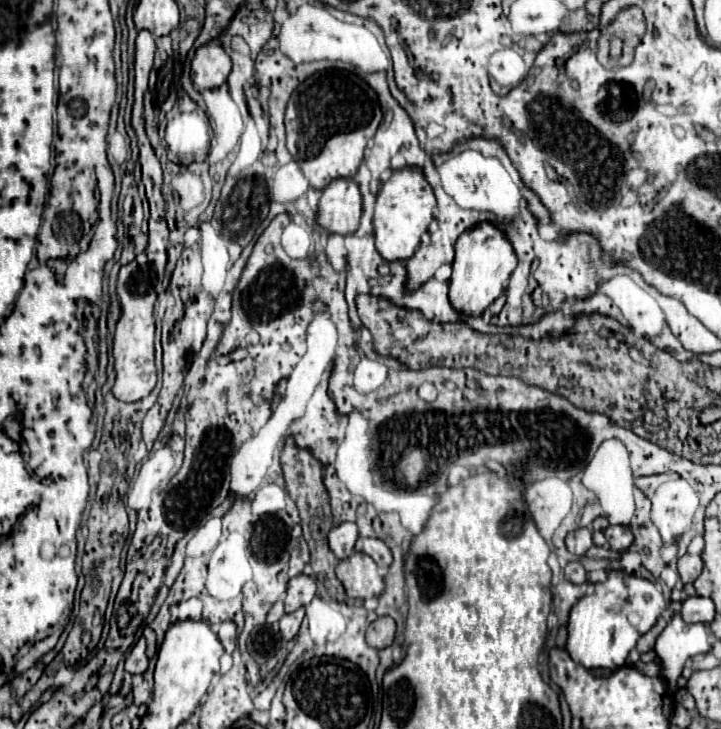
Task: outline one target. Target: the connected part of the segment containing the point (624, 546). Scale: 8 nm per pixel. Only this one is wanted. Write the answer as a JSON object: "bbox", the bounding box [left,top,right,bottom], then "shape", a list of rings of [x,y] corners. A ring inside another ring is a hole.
{"bbox":[605,525,633,551],"shape":[[[609,525],[605,529],[605,537],[611,545],[613,551],[627,551],[629,545],[633,543],[633,533],[629,531],[629,527],[623,527],[623,525]]]}

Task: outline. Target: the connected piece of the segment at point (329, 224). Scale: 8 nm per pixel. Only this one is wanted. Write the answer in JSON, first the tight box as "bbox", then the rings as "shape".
{"bbox":[317,179,361,235],"shape":[[[335,179],[331,181],[319,199],[317,223],[327,233],[347,235],[357,231],[361,219],[361,193],[355,181]]]}

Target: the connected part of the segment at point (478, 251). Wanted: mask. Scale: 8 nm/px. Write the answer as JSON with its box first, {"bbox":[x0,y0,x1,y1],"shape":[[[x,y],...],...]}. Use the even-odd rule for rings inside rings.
{"bbox":[449,223,515,315],"shape":[[[479,223],[465,231],[455,243],[453,275],[449,279],[449,301],[453,303],[453,309],[463,315],[483,315],[483,311],[505,291],[507,279],[515,267],[515,251],[495,225]]]}

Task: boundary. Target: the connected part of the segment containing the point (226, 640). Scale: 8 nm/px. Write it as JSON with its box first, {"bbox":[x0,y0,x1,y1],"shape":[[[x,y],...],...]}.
{"bbox":[217,621,237,653],"shape":[[[225,621],[225,623],[221,623],[217,637],[219,637],[221,645],[225,647],[225,651],[227,651],[227,653],[233,653],[233,649],[235,649],[235,641],[237,641],[235,623],[233,623],[233,621]]]}

